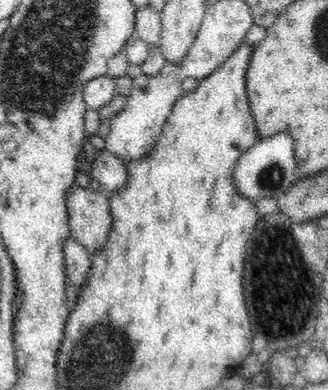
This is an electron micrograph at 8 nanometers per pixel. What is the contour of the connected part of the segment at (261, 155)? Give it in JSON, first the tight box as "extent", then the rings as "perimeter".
{"extent":[233,134,302,201],"perimeter":[[[276,134],[264,140],[258,138],[242,156],[239,156],[234,167],[233,185],[242,196],[250,200],[270,198],[277,201],[294,181],[301,177],[302,173],[295,159],[294,140],[288,134]]]}

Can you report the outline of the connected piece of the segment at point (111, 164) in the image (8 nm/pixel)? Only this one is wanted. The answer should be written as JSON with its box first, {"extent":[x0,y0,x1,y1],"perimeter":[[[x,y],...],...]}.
{"extent":[90,148,128,194],"perimeter":[[[104,148],[98,152],[93,162],[90,177],[98,180],[101,190],[110,194],[128,182],[128,169],[125,161]]]}

